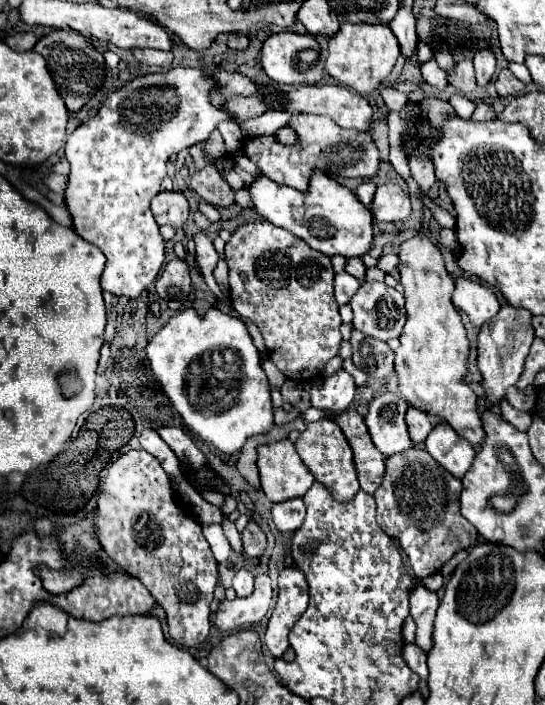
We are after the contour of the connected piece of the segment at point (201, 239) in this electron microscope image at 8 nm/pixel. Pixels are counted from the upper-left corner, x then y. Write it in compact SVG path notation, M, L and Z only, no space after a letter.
M196 233L194 235L194 243L196 243L196 263L198 263L200 271L202 271L202 277L204 277L209 290L218 300L229 303L229 298L220 291L219 286L214 281L214 277L212 277L212 269L218 263L218 253L214 251L212 239L206 233Z

